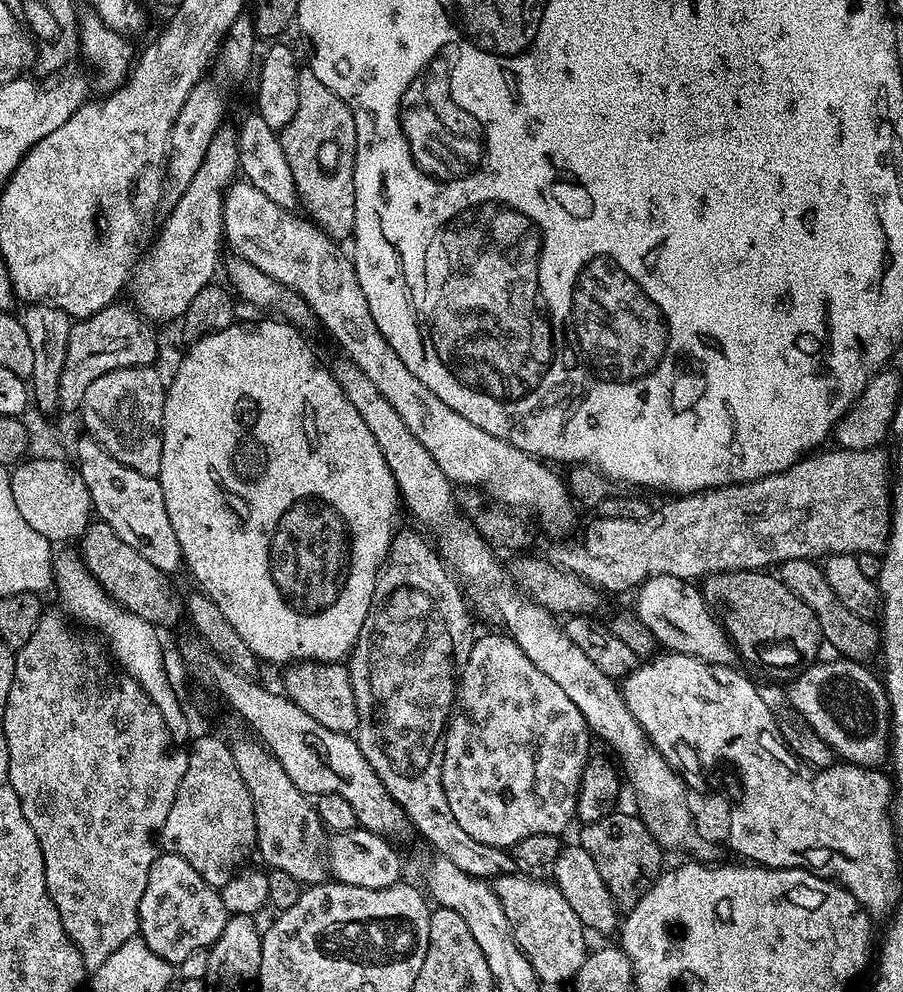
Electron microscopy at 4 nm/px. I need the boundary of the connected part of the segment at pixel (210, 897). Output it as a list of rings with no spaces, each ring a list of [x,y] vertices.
[[[173,852],[157,855],[148,871],[146,890],[142,894],[138,936],[146,942],[146,946],[150,946],[150,950],[154,950],[154,954],[158,954],[158,958],[162,958],[167,964],[179,966],[182,958],[186,958],[192,951],[211,948],[212,943],[222,934],[229,915],[221,893],[210,887],[202,878],[202,874],[198,874],[198,870],[194,870],[194,866],[186,862],[186,858],[175,856]]]

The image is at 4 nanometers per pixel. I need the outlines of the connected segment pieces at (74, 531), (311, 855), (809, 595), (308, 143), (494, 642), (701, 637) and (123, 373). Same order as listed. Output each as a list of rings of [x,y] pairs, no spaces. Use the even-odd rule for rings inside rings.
[[[29,457],[17,463],[9,473],[11,494],[19,514],[38,534],[54,544],[83,537],[94,516],[91,492],[80,470],[68,463],[63,458]]]
[[[240,740],[231,745],[231,750],[238,772],[246,783],[247,789],[250,790],[251,801],[254,802],[257,853],[260,852],[263,860],[268,864],[267,867],[280,869],[302,884],[315,883],[319,879],[318,870],[322,868],[321,861],[320,864],[318,862],[318,854],[320,852],[321,855],[326,840],[326,829],[313,801],[294,786],[276,757],[261,743],[254,742]]]
[[[808,558],[790,559],[779,565],[778,575],[780,580],[796,596],[802,598],[818,618],[821,639],[837,651],[843,659],[854,660],[857,663],[868,662],[872,655],[879,653],[882,648],[882,632],[871,620],[859,620],[855,615],[838,600],[834,590],[830,588],[823,567],[814,564]]]
[[[301,67],[298,74],[298,114],[294,114],[294,122],[279,129],[278,139],[282,146],[282,154],[286,154],[286,162],[290,162],[290,174],[294,178],[294,186],[299,203],[304,203],[303,211],[310,215],[310,219],[316,227],[321,228],[331,240],[344,242],[356,231],[356,199],[354,198],[354,178],[356,177],[356,127],[354,126],[354,114],[346,102],[330,86],[322,86],[318,78],[314,78],[311,67]],[[344,142],[344,170],[346,178],[324,178],[318,168],[314,168],[312,156],[320,156],[320,150],[324,144],[338,144]]]
[[[501,634],[501,636],[484,636],[473,639],[472,649],[466,658],[463,668],[458,677],[458,687],[456,690],[456,702],[454,711],[448,721],[448,727],[444,734],[444,761],[442,762],[442,786],[446,790],[446,802],[454,814],[458,826],[462,830],[475,835],[478,842],[486,846],[494,846],[505,850],[511,849],[522,838],[530,838],[530,834],[542,834],[550,832],[553,834],[563,833],[563,828],[567,826],[576,816],[576,797],[580,790],[580,780],[584,776],[584,767],[588,764],[590,749],[588,749],[590,733],[588,724],[582,718],[578,706],[570,702],[566,690],[558,686],[552,679],[546,678],[526,654],[513,642],[511,636]]]
[[[651,576],[640,585],[635,596],[634,615],[646,622],[661,649],[696,656],[707,664],[728,666],[733,663],[734,645],[705,600],[703,591],[695,583],[673,576]]]
[[[152,366],[138,368],[115,368],[110,374],[102,374],[102,378],[94,378],[90,382],[86,394],[82,398],[78,412],[84,415],[84,432],[96,440],[118,460],[139,474],[159,477],[162,466],[162,438],[164,437],[164,393],[166,380],[156,373]]]

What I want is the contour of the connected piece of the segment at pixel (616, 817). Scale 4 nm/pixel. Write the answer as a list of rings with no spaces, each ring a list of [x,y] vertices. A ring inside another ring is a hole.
[[[617,810],[606,818],[598,818],[598,822],[583,825],[579,830],[581,832],[578,843],[586,850],[586,854],[590,854],[590,858],[594,858],[594,866],[598,866],[598,874],[602,874],[602,882],[606,882],[606,890],[610,890],[610,894],[616,899],[617,909],[627,910],[635,906],[642,898],[642,894],[646,894],[646,890],[650,890],[650,886],[659,878],[662,871],[661,846],[652,837],[648,827],[644,825],[644,821],[640,819],[639,815],[632,813],[631,816],[628,812]]]

